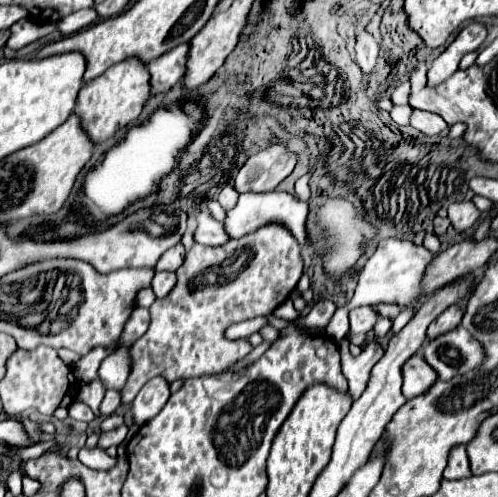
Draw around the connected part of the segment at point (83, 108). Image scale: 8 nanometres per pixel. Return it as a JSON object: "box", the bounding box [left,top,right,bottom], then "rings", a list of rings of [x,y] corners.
{"box":[73,58,151,144],"rings":[[[127,58],[127,60],[121,60],[119,64],[113,64],[101,76],[97,76],[95,80],[87,82],[81,88],[79,98],[77,98],[77,106],[73,112],[81,116],[83,126],[89,132],[93,142],[97,142],[97,144],[105,142],[119,128],[133,122],[141,114],[145,102],[151,98],[149,78],[151,76],[149,76],[145,62],[141,62],[139,58]]]}

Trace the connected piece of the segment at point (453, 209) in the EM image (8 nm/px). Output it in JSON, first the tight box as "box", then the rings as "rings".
{"box":[447,201,481,232],"rings":[[[471,201],[454,202],[447,208],[447,212],[449,212],[451,226],[457,232],[465,232],[473,228],[481,214]]]}

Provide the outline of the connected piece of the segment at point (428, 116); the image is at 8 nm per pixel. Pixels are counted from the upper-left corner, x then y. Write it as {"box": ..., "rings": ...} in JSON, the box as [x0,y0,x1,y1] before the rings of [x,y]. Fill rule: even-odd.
{"box":[409,110,447,136],"rings":[[[413,110],[411,114],[411,122],[409,122],[415,130],[427,134],[427,136],[435,136],[439,134],[441,130],[447,128],[445,120],[437,114],[431,114],[431,112],[421,112],[421,110]]]}

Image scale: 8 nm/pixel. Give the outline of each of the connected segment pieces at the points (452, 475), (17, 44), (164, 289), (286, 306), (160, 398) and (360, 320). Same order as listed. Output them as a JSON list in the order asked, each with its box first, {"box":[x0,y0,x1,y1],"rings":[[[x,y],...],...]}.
[{"box":[443,446,471,480],"rings":[[[457,446],[449,454],[449,464],[445,468],[443,478],[445,480],[461,480],[461,478],[469,478],[469,476],[471,476],[471,470],[469,470],[465,446]]]},{"box":[6,18,57,51],"rings":[[[23,18],[11,26],[11,36],[6,46],[17,51],[56,30],[57,24],[55,22],[39,23],[29,18]]]},{"box":[151,272,175,298],"rings":[[[155,272],[155,278],[151,280],[151,288],[153,288],[153,294],[155,298],[165,298],[171,288],[175,286],[175,274],[173,272]]]},{"box":[273,299,299,320],"rings":[[[291,299],[285,300],[283,304],[280,304],[274,311],[273,314],[281,319],[285,320],[296,320],[299,317],[299,312],[295,310],[293,301]]]},{"box":[131,378,169,426],"rings":[[[153,378],[149,380],[139,394],[135,396],[135,400],[131,402],[131,412],[133,412],[133,424],[143,426],[145,422],[153,420],[161,408],[165,406],[169,398],[169,384],[163,378]]]},{"box":[349,306,379,334],"rings":[[[373,306],[353,308],[349,312],[349,330],[355,332],[355,334],[365,334],[365,332],[369,332],[375,326],[377,320],[379,320],[379,316],[377,316]]]}]

